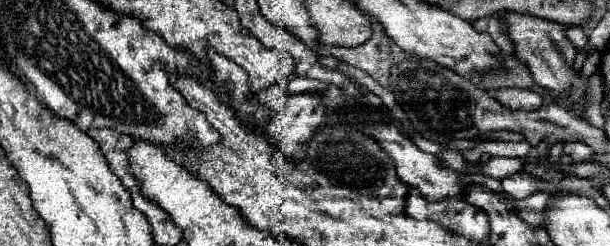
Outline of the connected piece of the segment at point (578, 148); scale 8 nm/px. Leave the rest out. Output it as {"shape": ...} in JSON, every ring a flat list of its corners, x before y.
{"shape":[[565,143,563,147,563,153,571,155,575,161,585,161,591,157,591,149,585,145,585,143]]}

